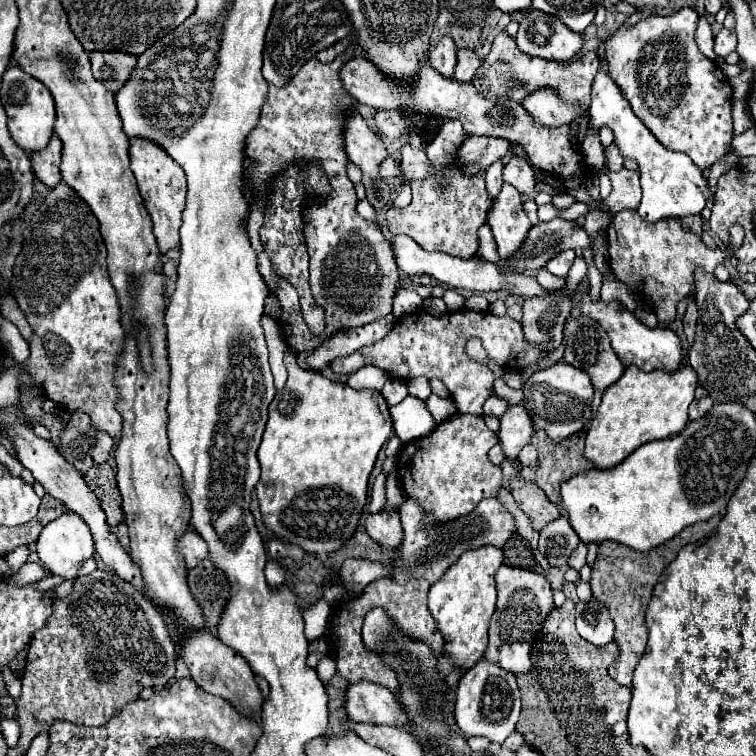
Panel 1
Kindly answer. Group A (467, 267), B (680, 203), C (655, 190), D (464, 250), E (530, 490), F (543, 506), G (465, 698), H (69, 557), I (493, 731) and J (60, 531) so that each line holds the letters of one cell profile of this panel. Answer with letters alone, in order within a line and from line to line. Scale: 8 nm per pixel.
A
B C
D
E F
G I
H J

